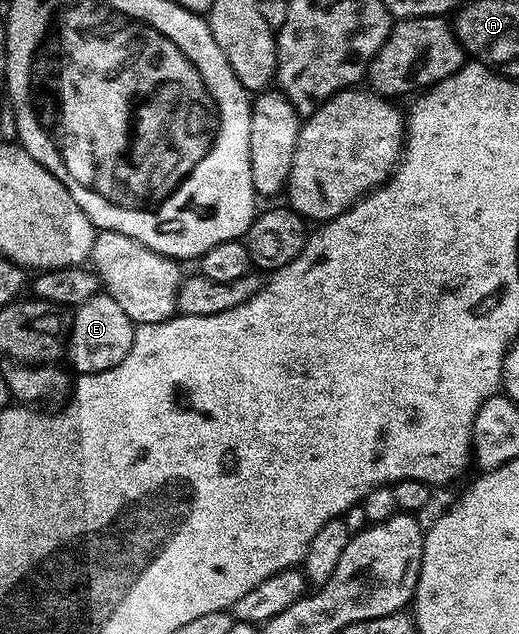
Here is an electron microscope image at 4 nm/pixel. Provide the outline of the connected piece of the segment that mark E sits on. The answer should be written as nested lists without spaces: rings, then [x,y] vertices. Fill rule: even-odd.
[[[101,290],[88,302],[82,302],[71,313],[70,327],[66,337],[66,360],[73,364],[77,373],[101,372],[110,370],[110,366],[118,366],[126,354],[130,354],[130,346],[134,346],[134,334],[137,325],[133,324],[126,313]]]

